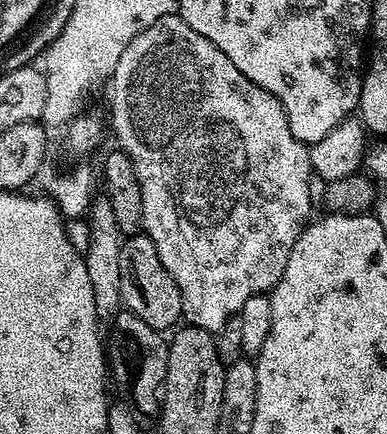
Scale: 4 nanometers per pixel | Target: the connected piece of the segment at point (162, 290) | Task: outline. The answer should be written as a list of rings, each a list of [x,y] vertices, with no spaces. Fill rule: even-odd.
[[[145,234],[126,237],[121,246],[121,298],[126,311],[141,318],[145,326],[156,328],[160,334],[166,333],[166,328],[174,329],[180,323],[183,314],[181,290],[177,290],[173,274],[161,266],[161,258],[157,258],[157,246],[153,246]]]

